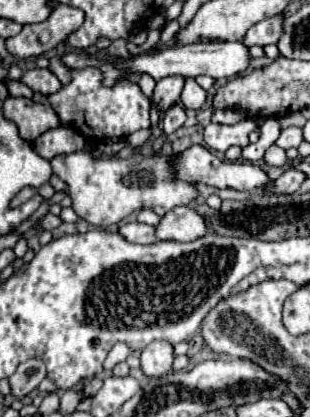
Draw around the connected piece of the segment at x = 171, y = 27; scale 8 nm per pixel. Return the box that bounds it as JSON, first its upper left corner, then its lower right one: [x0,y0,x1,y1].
[149,20,179,52]

